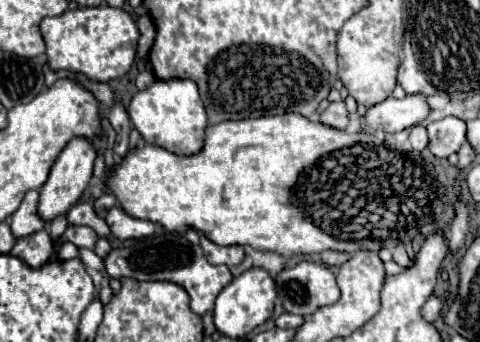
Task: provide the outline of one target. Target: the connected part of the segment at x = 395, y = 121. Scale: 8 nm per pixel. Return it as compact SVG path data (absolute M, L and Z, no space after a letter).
M406 95L404 99L388 97L386 101L368 109L364 119L376 131L396 133L406 127L422 123L430 113L430 105L424 95Z

